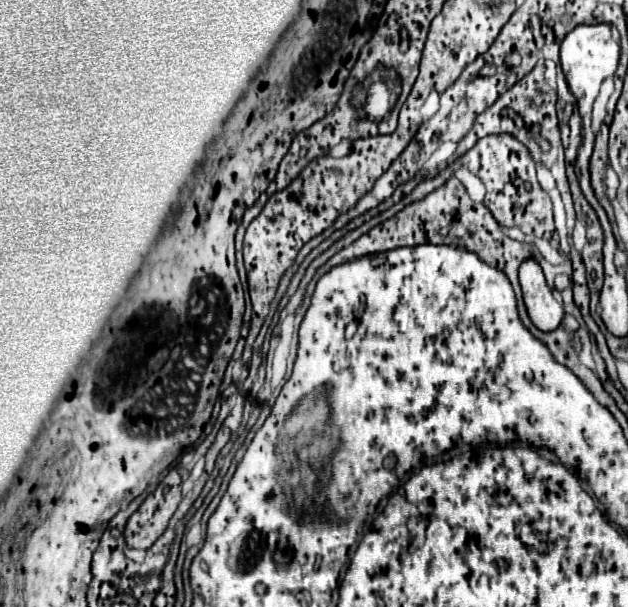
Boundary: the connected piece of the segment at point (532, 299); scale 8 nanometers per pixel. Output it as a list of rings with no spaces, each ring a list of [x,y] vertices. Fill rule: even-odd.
[[[532,257],[520,265],[520,287],[532,323],[542,331],[554,331],[562,323],[564,309],[546,285],[542,267]]]

